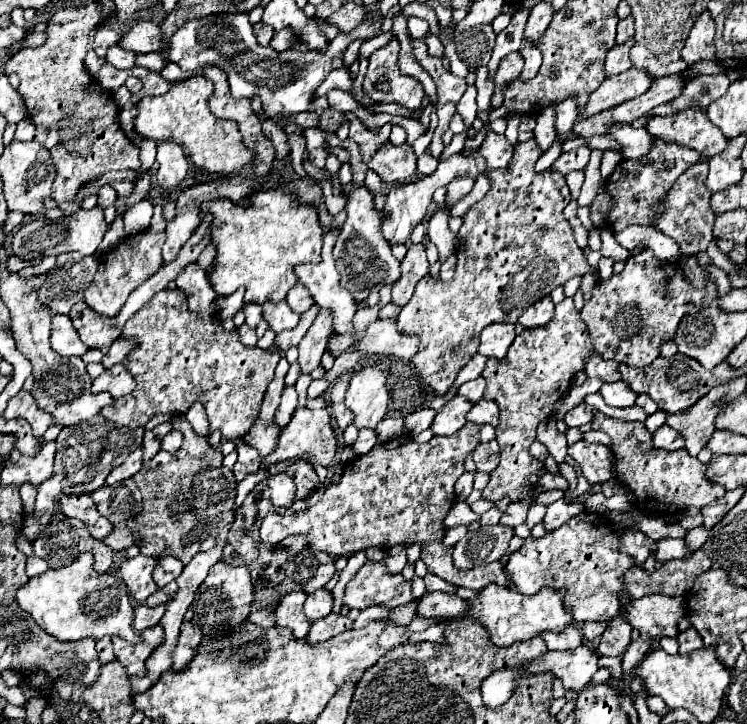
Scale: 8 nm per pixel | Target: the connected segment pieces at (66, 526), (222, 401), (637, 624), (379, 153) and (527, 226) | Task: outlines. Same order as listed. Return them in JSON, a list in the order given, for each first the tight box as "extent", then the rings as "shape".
[{"extent":[34,512,112,574],"shape":[[[54,512],[50,518],[50,524],[34,540],[34,554],[44,558],[50,568],[60,568],[60,566],[66,566],[66,562],[72,562],[78,556],[78,552],[94,554],[94,570],[98,574],[104,574],[112,564],[112,550],[102,540],[92,538],[88,528],[80,520],[72,520],[72,518],[66,518],[62,512]]]},{"extent":[100,290,280,438],"shape":[[[162,290],[158,300],[136,312],[122,330],[122,338],[136,340],[134,352],[122,362],[136,380],[134,392],[112,400],[100,414],[116,424],[138,428],[158,414],[186,414],[200,400],[212,430],[220,430],[226,438],[242,438],[260,412],[280,354],[244,346],[236,328],[232,332],[222,328],[216,308],[202,314],[190,312],[182,290]]]},{"extent":[626,594,686,638],"shape":[[[652,594],[644,598],[632,598],[626,604],[626,620],[632,628],[646,632],[654,638],[678,636],[678,620],[686,614],[682,598]]]},{"extent":[368,142,416,184],"shape":[[[384,142],[368,162],[368,168],[372,168],[386,184],[396,184],[396,180],[404,182],[416,174],[416,154],[410,144],[394,146]]]},{"extent":[396,138,590,396],"shape":[[[536,138],[522,142],[514,150],[514,160],[510,160],[510,168],[488,172],[492,180],[490,192],[474,204],[464,214],[464,224],[458,232],[460,246],[456,252],[457,265],[454,278],[450,282],[442,282],[440,278],[424,276],[414,290],[410,302],[402,308],[396,324],[398,332],[418,336],[418,352],[412,358],[414,368],[422,376],[422,382],[428,384],[436,396],[444,396],[452,384],[456,382],[458,372],[472,360],[480,344],[480,332],[494,322],[516,324],[518,316],[542,296],[548,296],[556,286],[566,284],[574,276],[584,276],[590,272],[590,264],[586,254],[574,242],[574,232],[564,220],[564,208],[570,202],[570,190],[566,178],[554,170],[536,172],[534,162],[542,156],[542,150]]]}]

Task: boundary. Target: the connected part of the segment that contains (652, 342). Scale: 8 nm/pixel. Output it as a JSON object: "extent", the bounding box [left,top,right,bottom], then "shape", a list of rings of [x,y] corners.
{"extent":[582,250,716,366],"shape":[[[650,250],[628,258],[620,274],[598,280],[592,300],[582,308],[582,320],[590,330],[596,354],[606,360],[618,360],[626,366],[648,366],[660,356],[660,346],[674,340],[680,320],[696,310],[710,306],[716,298],[716,282],[708,276],[704,290],[694,288],[682,270],[668,268],[656,260]]]}

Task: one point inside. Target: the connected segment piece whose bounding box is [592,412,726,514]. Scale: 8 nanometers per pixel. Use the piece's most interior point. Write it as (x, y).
(661, 481)

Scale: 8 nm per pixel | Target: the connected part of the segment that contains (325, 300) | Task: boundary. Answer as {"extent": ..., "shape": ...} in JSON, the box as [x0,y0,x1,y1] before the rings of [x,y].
{"extent":[296,230,358,334],"shape":[[[330,230],[326,236],[324,236],[324,248],[322,248],[322,262],[318,264],[300,264],[296,266],[296,276],[298,276],[298,282],[304,284],[310,294],[314,296],[314,302],[320,306],[320,308],[326,308],[332,312],[332,320],[334,320],[334,330],[338,334],[350,334],[352,332],[352,318],[354,318],[354,312],[358,310],[358,302],[352,298],[352,294],[348,290],[344,290],[340,286],[340,274],[336,270],[336,264],[334,264],[334,258],[332,258],[332,246],[336,242],[336,234],[340,230]]]}

